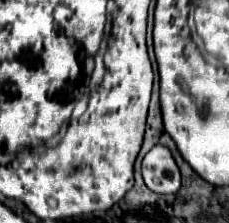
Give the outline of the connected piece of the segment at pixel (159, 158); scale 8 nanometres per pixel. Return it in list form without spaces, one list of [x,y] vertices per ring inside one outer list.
[[[155,146],[143,158],[143,180],[157,194],[175,194],[181,186],[179,168],[165,146]]]

